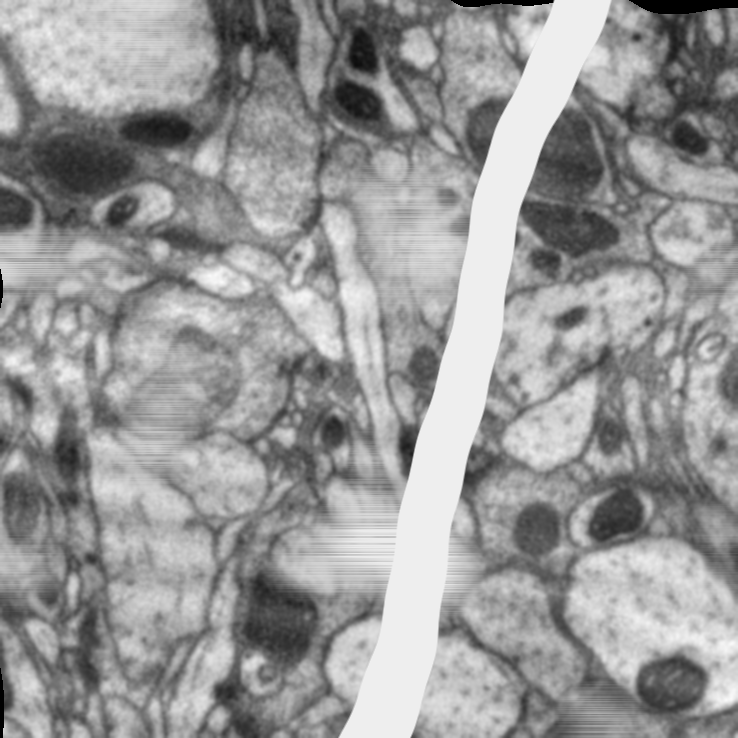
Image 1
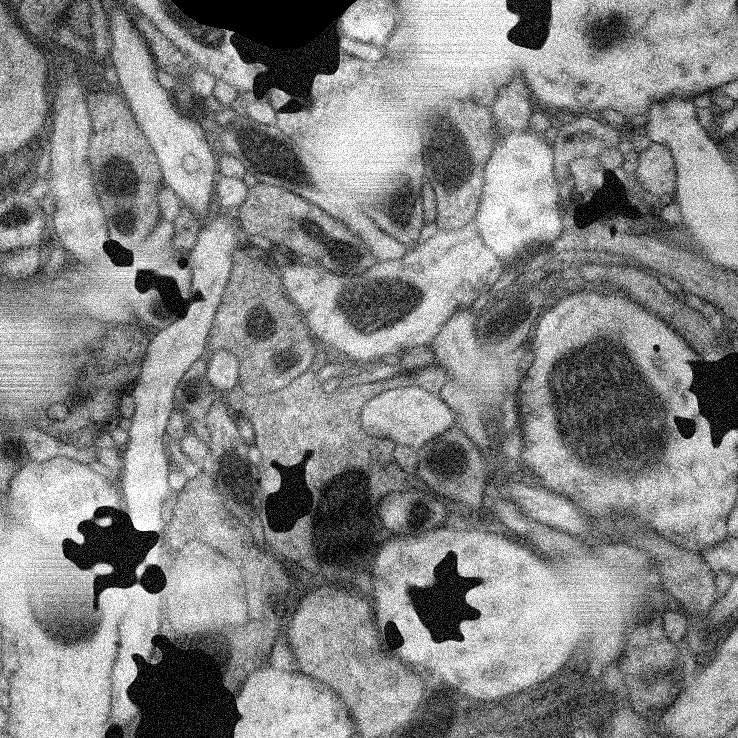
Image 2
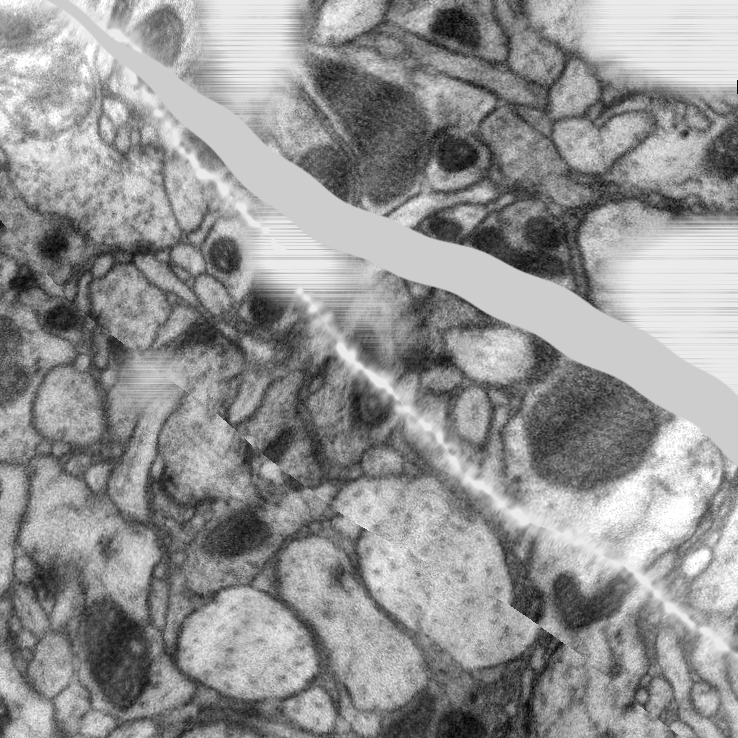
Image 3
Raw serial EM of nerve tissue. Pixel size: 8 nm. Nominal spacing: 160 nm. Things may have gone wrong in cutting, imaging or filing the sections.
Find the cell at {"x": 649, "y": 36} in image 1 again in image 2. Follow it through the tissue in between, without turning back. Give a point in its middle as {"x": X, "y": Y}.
{"x": 377, "y": 19}

